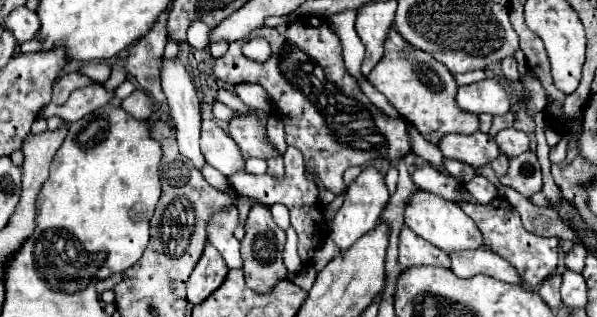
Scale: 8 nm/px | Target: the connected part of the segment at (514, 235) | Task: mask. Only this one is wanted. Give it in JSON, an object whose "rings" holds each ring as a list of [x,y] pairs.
{"rings":[[[504,196],[496,198],[494,202],[486,204],[486,206],[468,204],[468,202],[462,202],[460,206],[480,228],[486,246],[490,250],[494,250],[498,256],[512,262],[516,266],[516,270],[520,272],[522,280],[526,282],[526,286],[530,286],[530,290],[536,290],[554,272],[554,268],[558,264],[558,238],[542,238],[542,236],[530,234],[522,226],[518,210]]]}

